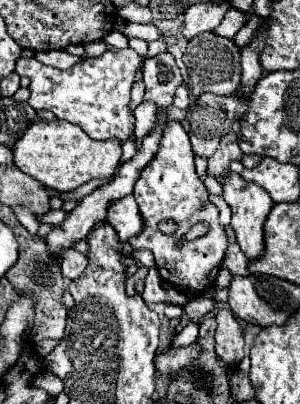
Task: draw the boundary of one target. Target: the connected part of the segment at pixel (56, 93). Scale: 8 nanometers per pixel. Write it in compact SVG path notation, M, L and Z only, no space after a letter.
M108 48L98 58L84 58L80 64L58 70L52 66L40 64L36 58L20 58L16 62L16 72L30 78L30 100L28 104L34 110L50 110L56 118L78 124L90 138L108 140L108 138L126 138L132 134L134 116L128 108L130 88L134 84L134 70L140 66L142 58L132 50Z

